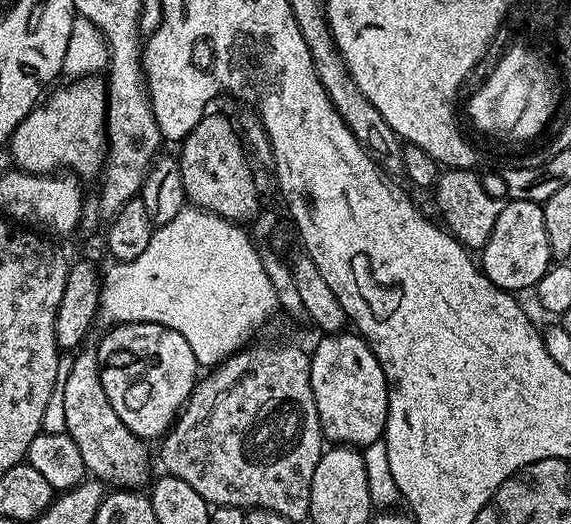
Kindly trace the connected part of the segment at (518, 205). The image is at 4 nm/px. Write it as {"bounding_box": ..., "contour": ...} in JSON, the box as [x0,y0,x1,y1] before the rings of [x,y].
{"bounding_box":[478,199,553,293],"contour":[[[514,199],[505,202],[501,206],[498,213],[498,221],[494,221],[494,233],[490,233],[490,237],[486,241],[486,245],[482,248],[482,254],[479,256],[478,263],[482,268],[484,276],[491,283],[498,285],[503,291],[509,293],[521,293],[527,287],[535,288],[553,266],[552,250],[550,249],[550,239],[546,237],[546,220],[542,217],[544,212],[541,204],[534,201],[522,201]]]}

